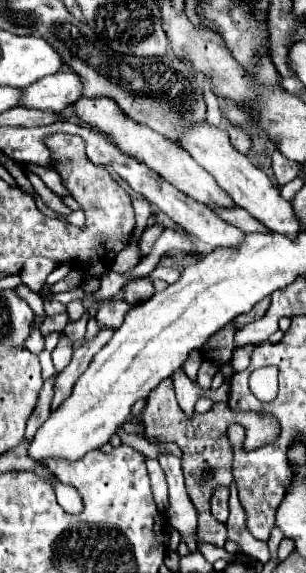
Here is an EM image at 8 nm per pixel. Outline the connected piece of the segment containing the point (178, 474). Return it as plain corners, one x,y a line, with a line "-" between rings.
160,455
162,471
166,473
168,481
168,495
170,495
170,509
166,511
172,527
178,529
182,541
196,551
196,527
198,527
198,513
194,503
190,503
190,497
184,487
184,475
180,459
174,455

